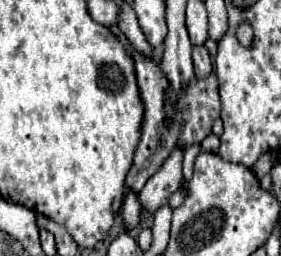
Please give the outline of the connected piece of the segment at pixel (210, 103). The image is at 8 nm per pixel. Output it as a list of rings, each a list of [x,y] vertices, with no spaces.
[[[133,54],[135,68],[137,68],[137,82],[141,90],[141,98],[145,102],[145,118],[143,118],[143,136],[135,150],[131,172],[127,174],[127,188],[135,188],[137,192],[143,188],[143,184],[159,170],[163,160],[173,152],[175,146],[191,146],[199,144],[209,132],[213,122],[219,118],[221,112],[221,100],[219,100],[219,82],[217,76],[211,74],[207,80],[193,80],[185,86],[183,96],[173,106],[167,106],[165,102],[165,88],[167,80],[163,80],[163,74],[159,70],[159,64],[155,60],[149,60],[141,54]]]

